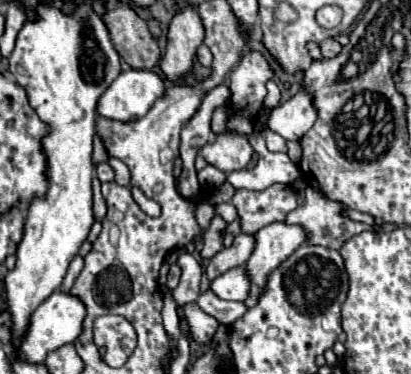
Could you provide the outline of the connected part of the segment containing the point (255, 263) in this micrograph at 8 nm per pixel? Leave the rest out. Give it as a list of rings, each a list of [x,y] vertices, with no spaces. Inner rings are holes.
[[[273,222],[265,228],[261,228],[257,234],[257,246],[245,264],[249,270],[249,276],[253,278],[251,294],[245,300],[245,306],[255,306],[261,292],[265,290],[267,276],[283,262],[287,260],[301,244],[307,242],[303,226],[297,224],[285,224],[285,222]]]

